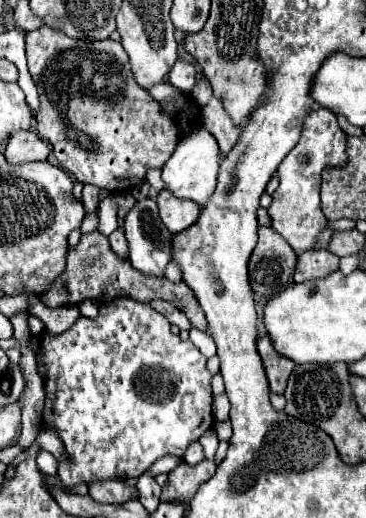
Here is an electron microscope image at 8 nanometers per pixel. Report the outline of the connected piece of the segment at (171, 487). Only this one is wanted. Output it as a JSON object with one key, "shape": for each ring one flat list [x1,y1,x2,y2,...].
{"shape":[[203,460,197,466,189,466,185,462,177,464,169,472,169,480,165,482,161,492,161,500,185,498,185,502,189,502,197,492,199,484,209,480,215,474,215,468,217,468,215,462,209,462,209,460]]}

